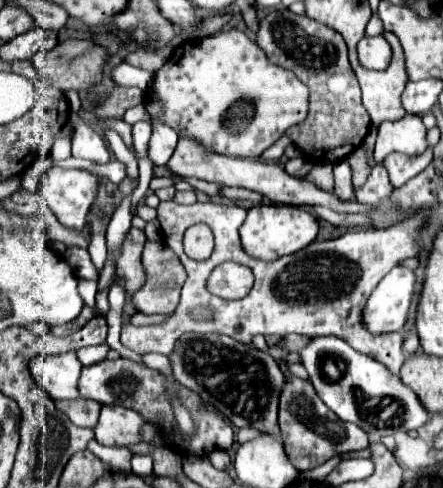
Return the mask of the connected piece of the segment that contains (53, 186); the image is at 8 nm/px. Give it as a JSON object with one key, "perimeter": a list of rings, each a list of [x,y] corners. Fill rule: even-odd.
{"perimeter":[[[50,167],[40,181],[38,193],[64,227],[82,231],[88,223],[86,215],[92,205],[92,189],[96,189],[96,177],[90,171]]]}

